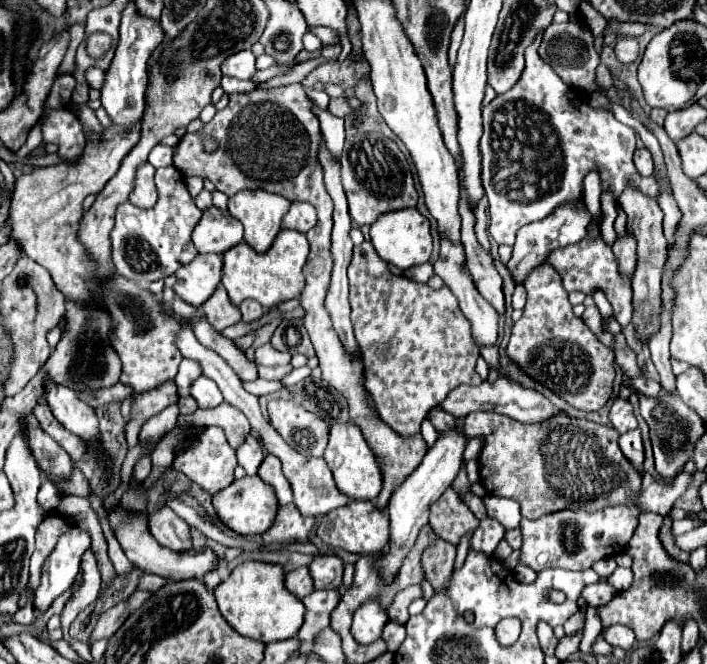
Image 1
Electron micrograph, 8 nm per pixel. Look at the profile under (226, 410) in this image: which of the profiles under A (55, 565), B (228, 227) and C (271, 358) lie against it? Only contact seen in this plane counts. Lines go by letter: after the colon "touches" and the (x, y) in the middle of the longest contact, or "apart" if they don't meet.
A: apart
B: apart
C: apart

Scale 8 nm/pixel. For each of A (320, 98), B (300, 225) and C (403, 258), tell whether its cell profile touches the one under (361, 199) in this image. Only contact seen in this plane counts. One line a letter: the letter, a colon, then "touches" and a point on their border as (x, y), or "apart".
A: apart
B: apart
C: touches (391, 210)

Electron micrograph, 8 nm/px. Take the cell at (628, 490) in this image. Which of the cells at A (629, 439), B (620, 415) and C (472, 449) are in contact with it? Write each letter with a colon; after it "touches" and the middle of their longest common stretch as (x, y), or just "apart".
A: touches (625, 456)
B: touches (615, 429)
C: touches (482, 444)

